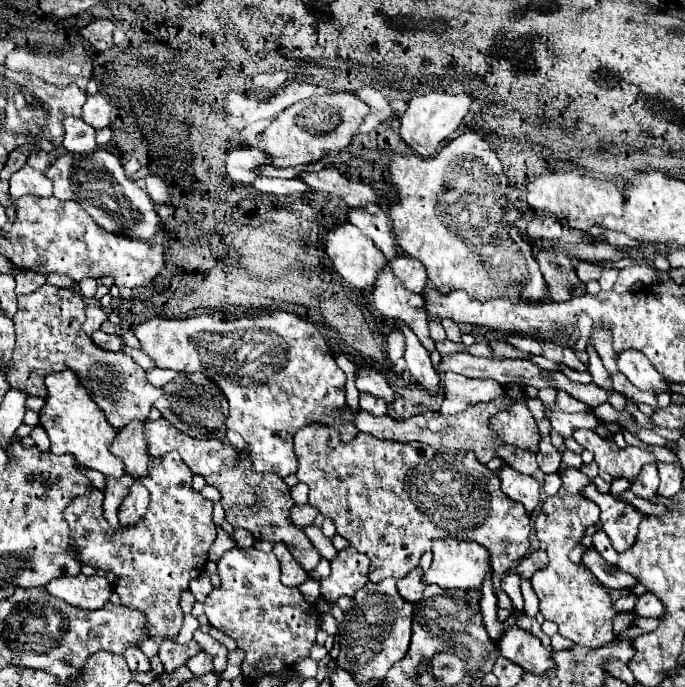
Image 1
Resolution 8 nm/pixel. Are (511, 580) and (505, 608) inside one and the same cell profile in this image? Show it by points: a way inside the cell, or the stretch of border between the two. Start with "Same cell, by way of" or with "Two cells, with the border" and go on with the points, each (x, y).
Two cells, with the border (500, 589), (503, 590), (511, 598), (515, 612)

